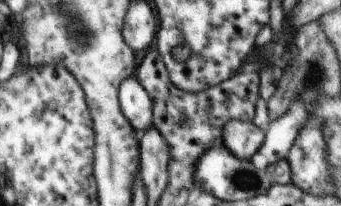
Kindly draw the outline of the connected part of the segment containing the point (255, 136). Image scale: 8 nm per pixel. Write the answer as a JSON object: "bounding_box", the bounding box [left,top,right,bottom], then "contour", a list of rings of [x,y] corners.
{"bounding_box":[221,120,264,161],"contour":[[[230,120],[222,126],[221,144],[239,160],[249,161],[263,142],[264,133],[252,122]]]}

